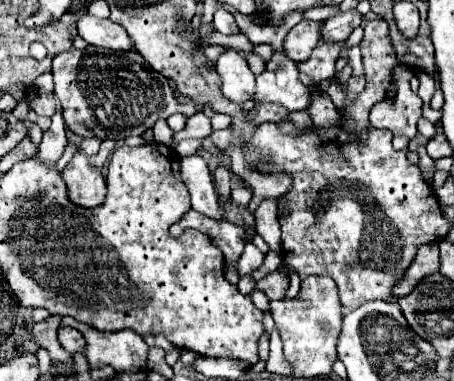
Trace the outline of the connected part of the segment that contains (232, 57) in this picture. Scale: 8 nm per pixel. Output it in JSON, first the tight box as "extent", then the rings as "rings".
{"extent":[216,48,254,104],"rings":[[[224,48],[216,60],[216,72],[220,76],[220,92],[224,98],[234,104],[250,100],[254,92],[254,74],[238,50]]]}

